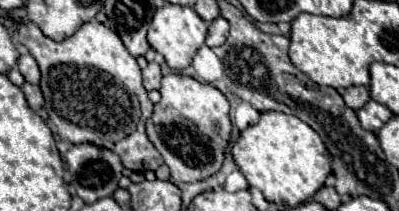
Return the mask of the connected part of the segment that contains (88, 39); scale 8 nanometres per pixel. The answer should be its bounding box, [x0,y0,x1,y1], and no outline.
[18,20,164,172]

